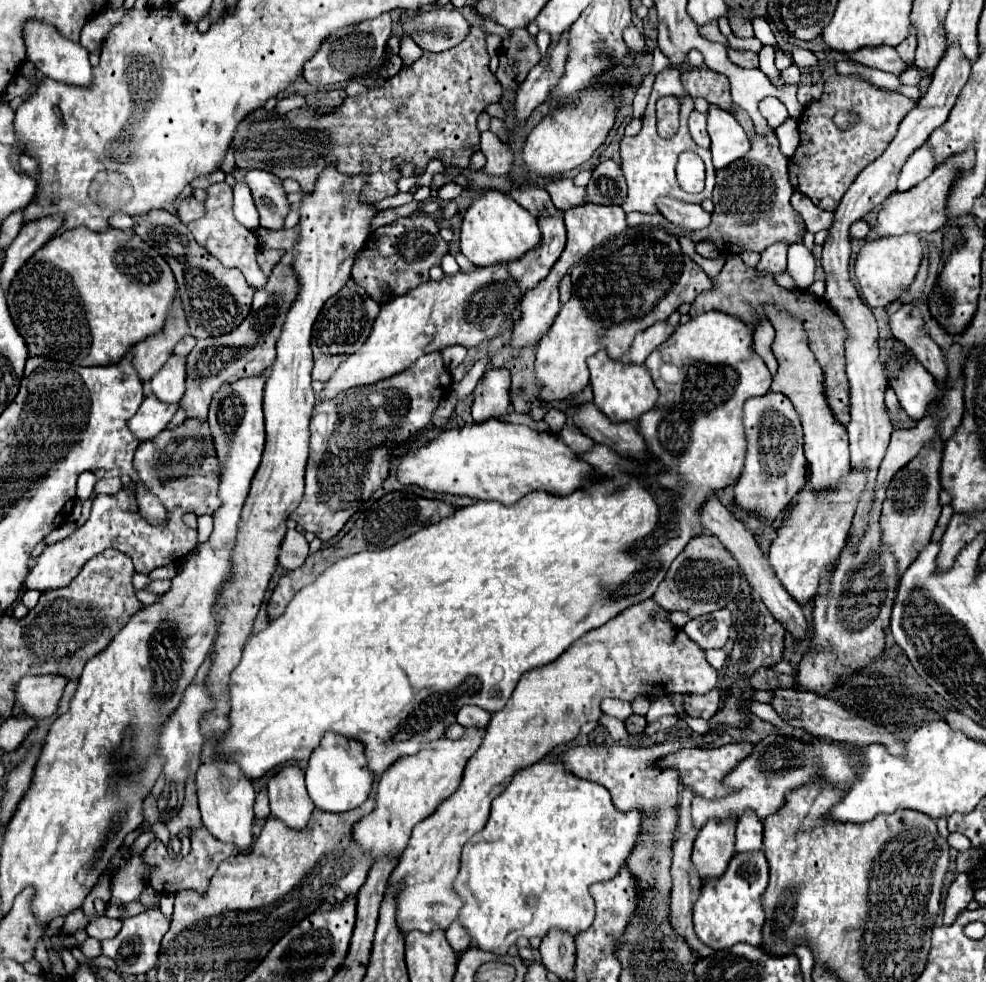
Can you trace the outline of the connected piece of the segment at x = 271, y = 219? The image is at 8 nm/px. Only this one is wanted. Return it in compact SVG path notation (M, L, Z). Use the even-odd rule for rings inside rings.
M245 170L243 182L249 186L255 206L261 216L261 226L279 230L289 212L289 204L285 200L285 190L281 186L281 178L265 170Z

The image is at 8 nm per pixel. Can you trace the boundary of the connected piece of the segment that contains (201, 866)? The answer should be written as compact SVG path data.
M199 828L191 834L191 852L187 856L171 858L167 848L159 840L153 840L145 848L145 852L147 852L147 866L151 868L151 872L147 876L147 884L151 884L153 888L159 888L159 892L181 892L181 890L205 892L211 876L215 874L215 870L219 866L219 862L227 860L233 854L241 854L239 848L215 840L205 828Z

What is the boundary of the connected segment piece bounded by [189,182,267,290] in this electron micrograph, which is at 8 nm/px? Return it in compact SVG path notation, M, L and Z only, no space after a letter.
M226 182L211 185L206 189L205 214L189 224L189 230L199 246L203 246L209 254L213 254L221 264L227 268L237 268L243 272L247 284L255 290L265 288L267 274L257 264L257 252L259 252L259 240L257 234L243 224L235 220L233 214L233 190Z

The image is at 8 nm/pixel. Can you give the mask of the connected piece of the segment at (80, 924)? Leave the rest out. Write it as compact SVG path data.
M79 908L79 910L71 912L71 914L65 918L59 934L75 934L77 930L83 930L83 928L87 926L87 922L89 922L89 920L83 916L83 912L81 912L81 908Z

